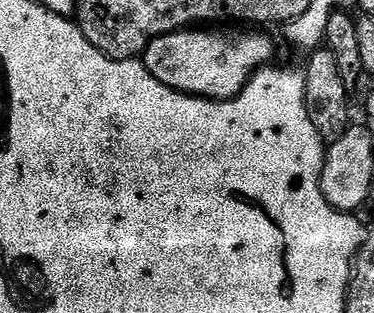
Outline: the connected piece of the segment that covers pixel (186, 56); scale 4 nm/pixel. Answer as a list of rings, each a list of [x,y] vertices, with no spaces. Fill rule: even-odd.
[[[188,29],[174,31],[154,39],[141,56],[141,61],[161,85],[171,87],[186,95],[198,95],[200,99],[234,99],[245,89],[256,71],[262,71],[272,62],[275,55],[275,43],[267,35],[258,35],[258,30],[243,29],[240,35],[226,35],[223,29]]]

